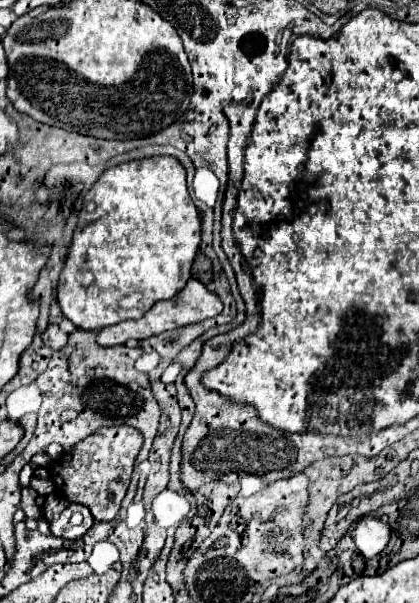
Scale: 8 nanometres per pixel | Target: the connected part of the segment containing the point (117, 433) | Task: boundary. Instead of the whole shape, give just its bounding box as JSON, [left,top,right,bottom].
[51,424,143,522]

